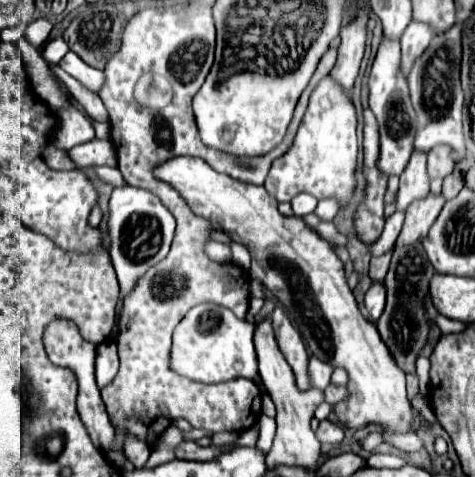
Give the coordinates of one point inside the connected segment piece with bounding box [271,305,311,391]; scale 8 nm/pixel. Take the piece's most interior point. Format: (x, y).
(290, 343)

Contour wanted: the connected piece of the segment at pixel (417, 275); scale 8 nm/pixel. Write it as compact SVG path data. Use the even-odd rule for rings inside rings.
M429 193L425 199L419 199L407 207L405 213L405 223L403 229L397 237L395 253L391 259L389 273L385 277L385 287L387 287L387 305L383 315L377 321L377 329L381 339L387 343L391 355L399 363L403 371L411 371L415 365L415 359L425 345L427 331L429 331L429 319L423 309L423 299L429 293L429 281L433 277L433 267L423 251L421 239L427 237L427 231L431 229L431 223L435 223L439 211L445 205L445 197L441 193Z

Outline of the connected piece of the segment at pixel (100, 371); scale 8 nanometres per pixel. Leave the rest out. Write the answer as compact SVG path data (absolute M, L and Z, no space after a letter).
M105 341L97 347L95 367L97 367L97 386L105 387L105 383L109 383L119 369L119 357L117 357L115 341Z

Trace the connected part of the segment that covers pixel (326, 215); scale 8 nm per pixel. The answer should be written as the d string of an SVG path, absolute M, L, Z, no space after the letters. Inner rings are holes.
M331 197L331 199L323 199L317 205L315 215L319 215L321 219L333 219L337 215L337 211L339 211L339 201L335 197Z

